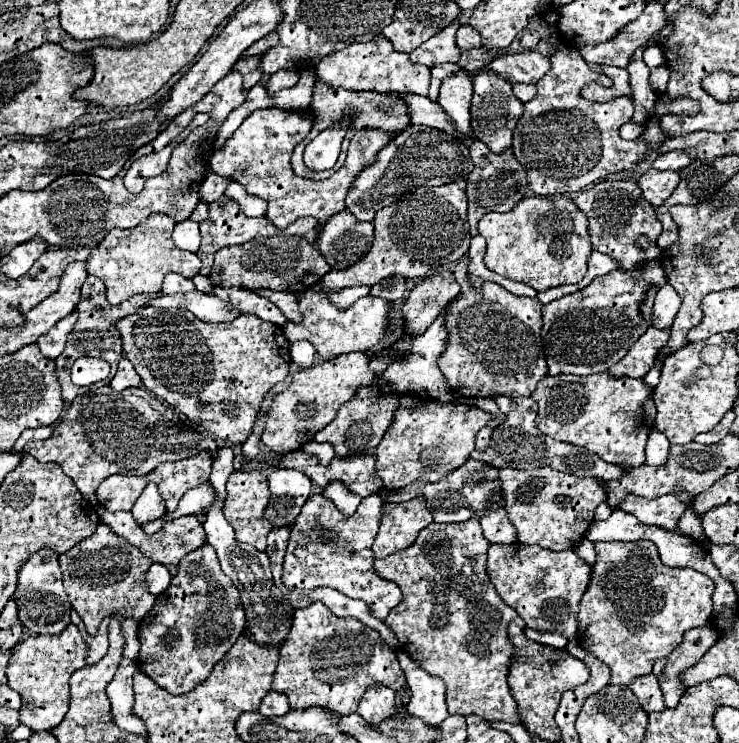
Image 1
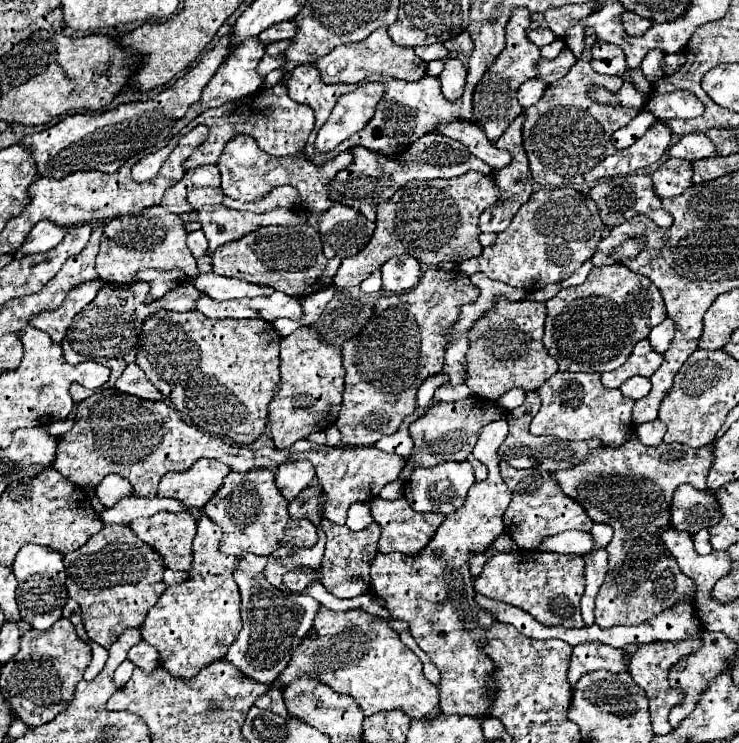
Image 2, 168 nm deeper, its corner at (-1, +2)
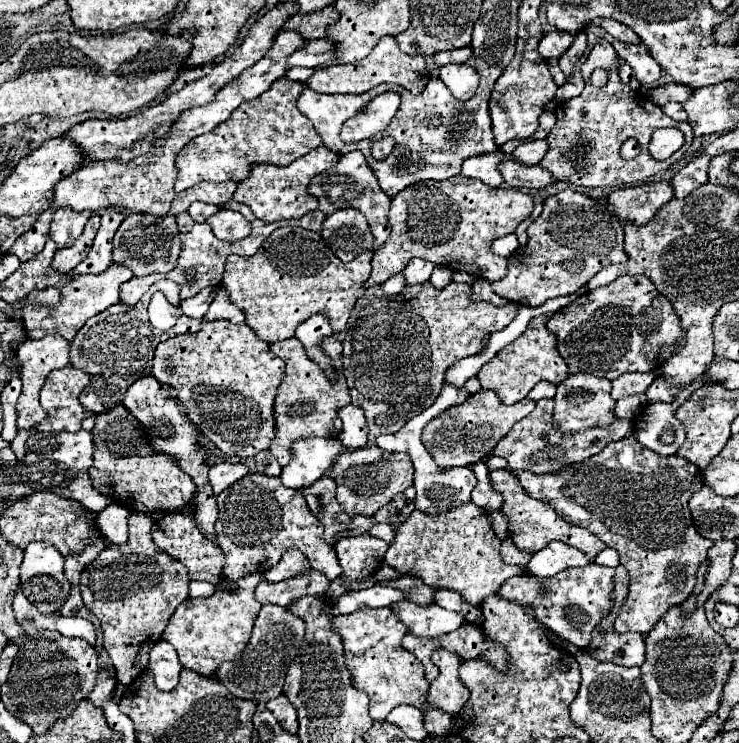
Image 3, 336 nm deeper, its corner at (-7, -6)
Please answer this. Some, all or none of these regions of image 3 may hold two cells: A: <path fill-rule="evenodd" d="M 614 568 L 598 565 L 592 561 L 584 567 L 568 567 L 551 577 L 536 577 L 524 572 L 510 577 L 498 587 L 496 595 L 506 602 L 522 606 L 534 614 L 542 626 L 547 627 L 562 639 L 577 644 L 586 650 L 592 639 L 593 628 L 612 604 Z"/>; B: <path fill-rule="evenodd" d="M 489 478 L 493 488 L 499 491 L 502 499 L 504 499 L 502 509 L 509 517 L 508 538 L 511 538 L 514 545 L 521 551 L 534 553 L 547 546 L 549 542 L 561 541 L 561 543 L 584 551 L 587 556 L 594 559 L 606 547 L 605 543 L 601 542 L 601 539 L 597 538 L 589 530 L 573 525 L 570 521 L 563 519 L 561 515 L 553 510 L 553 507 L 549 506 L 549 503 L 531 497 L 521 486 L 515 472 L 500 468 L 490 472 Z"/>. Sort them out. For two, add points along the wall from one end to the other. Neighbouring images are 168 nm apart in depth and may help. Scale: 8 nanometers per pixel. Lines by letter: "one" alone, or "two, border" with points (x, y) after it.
A: one
B: one

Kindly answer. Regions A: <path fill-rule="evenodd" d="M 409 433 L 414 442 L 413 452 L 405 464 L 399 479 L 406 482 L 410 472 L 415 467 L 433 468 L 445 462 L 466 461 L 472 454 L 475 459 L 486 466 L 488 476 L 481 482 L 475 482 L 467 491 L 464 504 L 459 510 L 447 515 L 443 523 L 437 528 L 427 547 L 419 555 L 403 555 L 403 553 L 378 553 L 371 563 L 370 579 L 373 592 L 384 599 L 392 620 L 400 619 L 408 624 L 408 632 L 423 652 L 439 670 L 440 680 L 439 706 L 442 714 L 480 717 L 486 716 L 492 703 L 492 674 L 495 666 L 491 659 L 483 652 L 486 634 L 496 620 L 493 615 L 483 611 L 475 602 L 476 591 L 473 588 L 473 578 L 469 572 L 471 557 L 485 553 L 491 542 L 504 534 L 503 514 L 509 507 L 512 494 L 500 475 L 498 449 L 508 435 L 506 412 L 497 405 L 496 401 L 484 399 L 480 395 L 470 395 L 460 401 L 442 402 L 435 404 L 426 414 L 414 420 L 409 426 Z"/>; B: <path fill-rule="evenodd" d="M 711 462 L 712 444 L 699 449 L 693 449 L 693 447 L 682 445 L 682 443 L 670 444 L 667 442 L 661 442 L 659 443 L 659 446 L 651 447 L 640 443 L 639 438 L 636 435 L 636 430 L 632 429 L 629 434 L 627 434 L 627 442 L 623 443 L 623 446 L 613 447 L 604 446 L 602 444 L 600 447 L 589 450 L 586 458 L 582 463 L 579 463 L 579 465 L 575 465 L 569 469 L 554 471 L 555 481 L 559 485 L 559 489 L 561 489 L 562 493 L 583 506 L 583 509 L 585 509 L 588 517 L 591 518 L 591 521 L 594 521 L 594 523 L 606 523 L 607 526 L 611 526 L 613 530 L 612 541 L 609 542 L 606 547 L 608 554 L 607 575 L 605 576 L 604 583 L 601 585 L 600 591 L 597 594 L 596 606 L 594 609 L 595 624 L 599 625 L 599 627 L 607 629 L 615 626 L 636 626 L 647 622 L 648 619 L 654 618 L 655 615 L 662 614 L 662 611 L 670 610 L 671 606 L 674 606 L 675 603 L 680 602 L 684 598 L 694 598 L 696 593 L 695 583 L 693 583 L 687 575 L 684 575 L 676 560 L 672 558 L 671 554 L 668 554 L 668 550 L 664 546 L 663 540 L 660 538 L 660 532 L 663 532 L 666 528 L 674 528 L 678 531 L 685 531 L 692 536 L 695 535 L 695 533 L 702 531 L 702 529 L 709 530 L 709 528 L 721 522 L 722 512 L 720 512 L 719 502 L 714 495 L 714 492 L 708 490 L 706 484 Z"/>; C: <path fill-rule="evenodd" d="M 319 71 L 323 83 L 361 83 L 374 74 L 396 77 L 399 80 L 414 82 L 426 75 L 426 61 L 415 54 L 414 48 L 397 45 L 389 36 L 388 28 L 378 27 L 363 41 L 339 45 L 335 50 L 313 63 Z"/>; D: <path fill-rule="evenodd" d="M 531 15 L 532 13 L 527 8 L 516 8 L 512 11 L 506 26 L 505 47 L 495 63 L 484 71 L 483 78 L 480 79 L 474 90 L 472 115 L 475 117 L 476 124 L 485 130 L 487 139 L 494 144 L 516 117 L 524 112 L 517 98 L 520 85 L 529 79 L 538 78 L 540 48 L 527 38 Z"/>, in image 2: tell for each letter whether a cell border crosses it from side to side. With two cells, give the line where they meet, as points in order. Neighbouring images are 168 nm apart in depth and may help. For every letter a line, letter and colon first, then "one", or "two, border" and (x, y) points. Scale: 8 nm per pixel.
A: two, border (505, 418), (501, 417), (489, 422), (480, 431), (472, 448), (472, 453)
B: two, border (707, 490), (698, 489), (690, 483), (682, 483), (673, 492), (669, 507), (672, 527)
C: one
D: one

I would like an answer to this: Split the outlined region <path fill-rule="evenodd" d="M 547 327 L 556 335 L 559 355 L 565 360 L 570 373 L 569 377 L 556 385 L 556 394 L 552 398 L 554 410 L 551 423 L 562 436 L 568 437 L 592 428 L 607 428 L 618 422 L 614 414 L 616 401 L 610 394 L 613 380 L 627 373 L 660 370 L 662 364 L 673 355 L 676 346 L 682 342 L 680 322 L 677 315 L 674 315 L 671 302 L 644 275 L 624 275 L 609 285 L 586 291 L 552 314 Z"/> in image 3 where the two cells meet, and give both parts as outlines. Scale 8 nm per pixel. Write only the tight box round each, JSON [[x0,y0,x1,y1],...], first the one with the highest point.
[[547,275,682,382],[552,373,618,437]]

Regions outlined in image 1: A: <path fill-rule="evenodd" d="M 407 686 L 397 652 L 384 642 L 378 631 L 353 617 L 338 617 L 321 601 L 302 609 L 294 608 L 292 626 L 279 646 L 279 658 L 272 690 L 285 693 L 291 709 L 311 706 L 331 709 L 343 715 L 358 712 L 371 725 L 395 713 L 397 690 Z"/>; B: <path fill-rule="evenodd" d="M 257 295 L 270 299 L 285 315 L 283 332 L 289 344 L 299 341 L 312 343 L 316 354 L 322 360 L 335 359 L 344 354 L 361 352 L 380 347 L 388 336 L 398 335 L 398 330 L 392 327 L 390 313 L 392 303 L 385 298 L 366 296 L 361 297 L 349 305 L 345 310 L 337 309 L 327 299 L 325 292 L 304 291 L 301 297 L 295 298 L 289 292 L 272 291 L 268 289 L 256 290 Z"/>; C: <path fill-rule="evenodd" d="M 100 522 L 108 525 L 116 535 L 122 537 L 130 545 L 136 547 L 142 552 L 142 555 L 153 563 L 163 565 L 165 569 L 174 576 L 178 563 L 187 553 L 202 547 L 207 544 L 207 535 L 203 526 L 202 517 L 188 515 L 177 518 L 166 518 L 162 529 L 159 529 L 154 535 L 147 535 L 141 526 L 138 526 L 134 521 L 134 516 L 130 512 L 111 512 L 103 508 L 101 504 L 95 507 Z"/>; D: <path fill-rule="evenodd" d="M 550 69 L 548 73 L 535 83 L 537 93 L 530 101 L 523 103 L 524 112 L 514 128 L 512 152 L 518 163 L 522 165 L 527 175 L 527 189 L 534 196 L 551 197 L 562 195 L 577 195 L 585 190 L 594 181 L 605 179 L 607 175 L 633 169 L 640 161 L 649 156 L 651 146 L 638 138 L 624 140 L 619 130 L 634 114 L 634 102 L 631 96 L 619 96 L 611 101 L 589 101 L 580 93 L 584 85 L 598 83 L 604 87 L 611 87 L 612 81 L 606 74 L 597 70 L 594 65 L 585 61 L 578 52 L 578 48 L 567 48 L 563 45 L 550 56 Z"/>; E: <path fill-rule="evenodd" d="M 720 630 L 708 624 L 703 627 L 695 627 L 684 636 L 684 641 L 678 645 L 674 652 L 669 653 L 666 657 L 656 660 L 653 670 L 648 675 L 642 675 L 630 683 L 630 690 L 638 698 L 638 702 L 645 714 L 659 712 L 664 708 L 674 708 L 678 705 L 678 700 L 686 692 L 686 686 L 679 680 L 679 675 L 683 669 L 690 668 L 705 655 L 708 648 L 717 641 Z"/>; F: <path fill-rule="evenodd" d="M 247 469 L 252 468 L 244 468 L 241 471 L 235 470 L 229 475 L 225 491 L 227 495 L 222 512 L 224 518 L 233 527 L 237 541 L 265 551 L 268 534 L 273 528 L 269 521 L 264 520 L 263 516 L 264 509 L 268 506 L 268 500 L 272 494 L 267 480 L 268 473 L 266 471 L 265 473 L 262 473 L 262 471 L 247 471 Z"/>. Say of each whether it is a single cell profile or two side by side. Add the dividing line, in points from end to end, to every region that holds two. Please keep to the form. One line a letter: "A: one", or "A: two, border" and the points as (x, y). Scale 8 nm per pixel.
A: two, border (394, 692), (391, 688), (381, 684), (373, 684), (361, 695), (357, 703), (357, 711)
B: two, border (297, 298), (302, 319), (298, 323), (286, 321)
C: one
D: one
E: two, border (651, 671), (662, 691), (666, 707)
F: one

